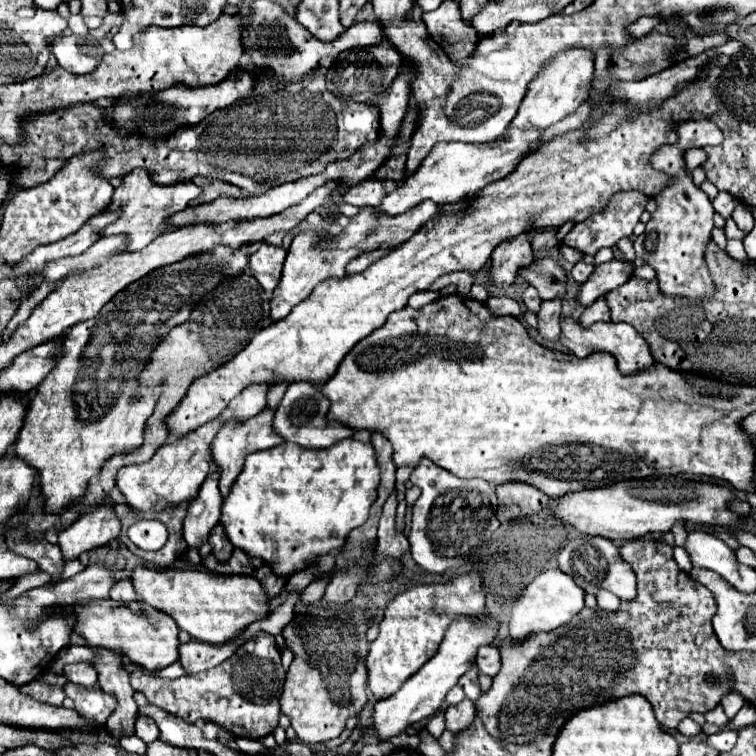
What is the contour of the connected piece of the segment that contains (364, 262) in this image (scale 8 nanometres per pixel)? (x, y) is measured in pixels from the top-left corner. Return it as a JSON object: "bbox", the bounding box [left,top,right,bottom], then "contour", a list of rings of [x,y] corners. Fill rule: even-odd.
{"bbox":[346,254,374,275],"contour":[[[360,254],[359,256],[352,259],[347,264],[346,274],[350,275],[350,274],[362,272],[362,271],[366,270],[366,268],[368,268],[368,266],[370,266],[370,264],[372,264],[372,262],[374,262],[374,260],[372,260],[372,258],[370,258],[370,254]]]}

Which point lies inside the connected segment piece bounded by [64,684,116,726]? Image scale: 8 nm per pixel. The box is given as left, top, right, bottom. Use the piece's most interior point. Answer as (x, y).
(92, 703)

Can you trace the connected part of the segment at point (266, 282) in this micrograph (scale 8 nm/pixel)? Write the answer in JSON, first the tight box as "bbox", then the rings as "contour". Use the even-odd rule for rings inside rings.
{"bbox":[250,244,286,290],"contour":[[[260,244],[250,254],[250,270],[254,278],[260,282],[264,290],[274,290],[282,276],[282,264],[284,264],[286,250],[270,244]]]}

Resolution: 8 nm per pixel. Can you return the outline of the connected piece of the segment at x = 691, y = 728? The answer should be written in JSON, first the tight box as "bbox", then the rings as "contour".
{"bbox":[678,718,702,738],"contour":[[[684,718],[684,720],[678,724],[678,732],[680,732],[682,736],[692,738],[692,736],[698,736],[702,730],[700,730],[700,726],[694,724],[690,718]]]}

